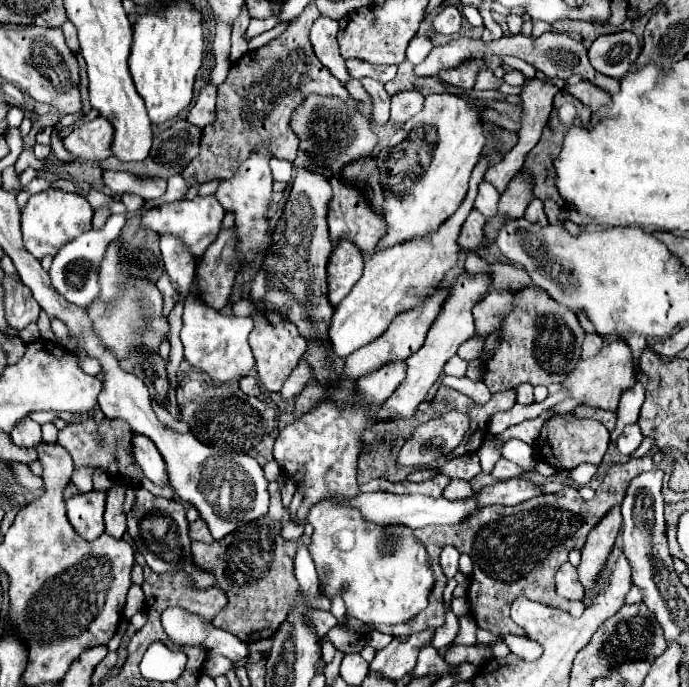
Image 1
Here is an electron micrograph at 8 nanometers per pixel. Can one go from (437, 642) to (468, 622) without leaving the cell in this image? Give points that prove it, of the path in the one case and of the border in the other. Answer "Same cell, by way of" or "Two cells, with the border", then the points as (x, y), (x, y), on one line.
Two cells, with the border (449, 646), (454, 641), (459, 632), (459, 620)

